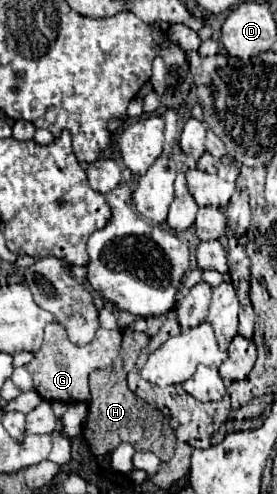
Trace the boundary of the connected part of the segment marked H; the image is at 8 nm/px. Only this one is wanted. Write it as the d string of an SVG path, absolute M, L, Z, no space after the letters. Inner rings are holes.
M116 359L110 367L94 371L90 375L90 393L92 401L88 405L88 419L82 435L92 455L104 469L108 469L108 453L112 453L112 449L122 441L134 445L136 451L150 451L162 461L170 461L174 457L176 435L170 427L170 421L146 401L136 399L136 395L126 385L126 371L120 359Z

